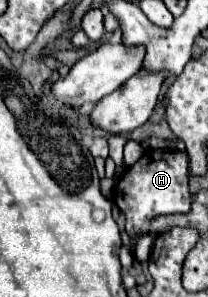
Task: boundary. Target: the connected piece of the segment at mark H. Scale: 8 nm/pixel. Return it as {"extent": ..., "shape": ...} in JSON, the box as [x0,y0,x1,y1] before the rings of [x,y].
{"extent":[114,150,190,252],"shape":[[[146,150],[136,164],[132,164],[126,174],[116,182],[114,202],[126,216],[126,232],[132,242],[132,252],[136,238],[150,232],[150,222],[162,214],[184,214],[190,210],[190,190],[188,190],[188,154],[186,152],[156,152]]]}

